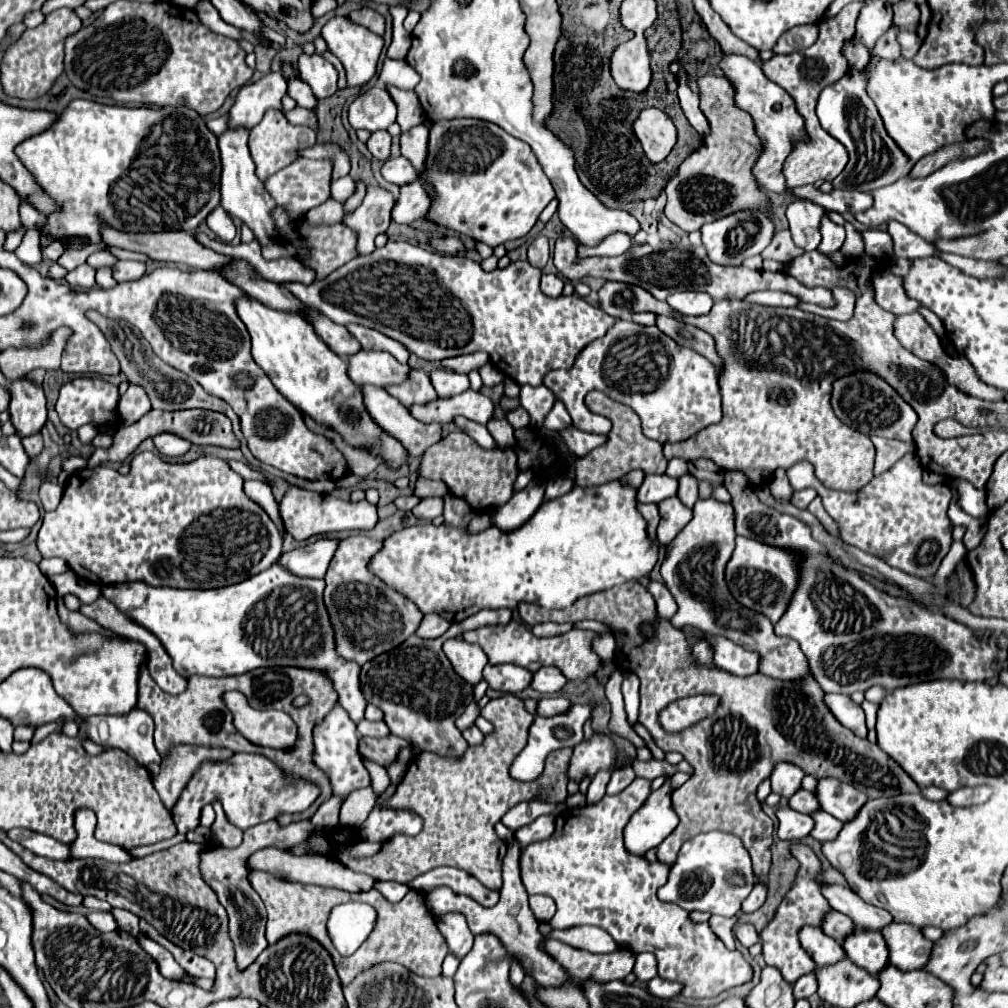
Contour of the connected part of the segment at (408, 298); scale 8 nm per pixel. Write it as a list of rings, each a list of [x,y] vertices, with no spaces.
[[[387,241],[383,249],[375,249],[369,255],[355,257],[351,263],[345,263],[343,267],[327,275],[327,279],[313,281],[311,285],[281,285],[287,287],[307,307],[321,311],[335,323],[359,323],[377,329],[383,335],[403,343],[411,353],[429,361],[485,351],[491,359],[491,365],[499,367],[499,371],[503,371],[519,385],[541,385],[543,377],[549,371],[571,369],[581,349],[591,341],[603,337],[615,323],[611,315],[607,315],[599,307],[589,305],[579,295],[561,295],[557,299],[543,295],[539,289],[539,269],[531,267],[527,261],[513,261],[505,269],[487,273],[477,261],[469,257],[431,253],[403,241]]]

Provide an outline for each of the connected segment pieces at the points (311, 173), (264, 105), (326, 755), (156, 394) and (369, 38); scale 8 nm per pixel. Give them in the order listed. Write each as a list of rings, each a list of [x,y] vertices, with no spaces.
[[[299,159],[293,161],[291,167],[285,167],[283,171],[271,175],[265,183],[265,187],[269,189],[271,197],[275,199],[275,203],[293,219],[301,219],[309,209],[325,203],[331,197],[331,181],[332,181],[333,162],[331,160],[325,161],[311,161],[311,159]]]
[[[269,71],[259,81],[243,85],[229,111],[229,127],[247,125],[247,129],[251,129],[255,123],[261,121],[267,109],[281,107],[285,91],[287,91],[287,81],[281,73],[275,71]]]
[[[339,703],[333,707],[333,711],[313,729],[313,741],[315,741],[315,751],[313,751],[313,763],[329,777],[331,785],[331,795],[347,799],[351,791],[363,789],[371,785],[369,771],[365,769],[363,761],[359,759],[357,753],[357,727],[349,719],[349,715],[339,707]]]
[[[87,311],[87,317],[103,331],[103,335],[107,337],[107,341],[111,343],[111,349],[113,353],[117,355],[119,363],[121,363],[121,369],[123,373],[127,375],[129,383],[139,383],[141,387],[145,387],[149,399],[151,399],[151,405],[153,409],[165,409],[165,411],[179,411],[183,407],[183,401],[181,401],[181,395],[187,387],[187,391],[199,391],[201,393],[201,401],[197,405],[191,405],[191,407],[203,407],[203,409],[211,409],[211,411],[221,411],[221,413],[227,413],[233,421],[233,429],[235,433],[239,435],[239,419],[227,411],[227,405],[223,399],[217,399],[213,395],[207,395],[207,391],[197,385],[197,383],[191,383],[189,385],[189,377],[185,377],[185,381],[181,383],[181,371],[179,369],[173,369],[169,365],[165,365],[153,351],[151,351],[151,345],[143,339],[143,335],[137,331],[137,327],[133,327],[131,323],[123,321],[123,319],[105,319],[103,315],[99,315],[97,311]]]
[[[331,17],[325,23],[321,35],[327,41],[329,51],[343,63],[349,87],[363,85],[375,75],[377,61],[379,61],[379,55],[381,55],[381,49],[383,49],[383,37],[375,35],[373,31],[367,31],[365,27],[359,27],[357,23],[351,23],[349,17]]]

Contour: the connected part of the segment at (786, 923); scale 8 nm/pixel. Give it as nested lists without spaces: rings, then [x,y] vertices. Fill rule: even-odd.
[[[795,845],[793,847],[793,855],[801,863],[801,867],[799,867],[799,871],[795,875],[795,881],[793,881],[791,889],[781,899],[775,915],[771,917],[771,921],[761,931],[765,963],[771,965],[771,967],[777,967],[781,971],[781,975],[789,983],[795,983],[801,975],[811,973],[817,967],[815,961],[807,955],[807,951],[803,951],[803,947],[799,943],[799,931],[805,925],[819,927],[819,923],[823,923],[823,915],[827,915],[827,911],[833,911],[833,907],[829,907],[827,899],[821,893],[825,883],[819,881],[819,877],[821,877],[821,861],[817,859],[817,855],[811,851],[811,847],[805,847],[805,845]]]

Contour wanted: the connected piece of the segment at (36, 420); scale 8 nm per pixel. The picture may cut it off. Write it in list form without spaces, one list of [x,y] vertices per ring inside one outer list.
[[[21,377],[9,383],[9,391],[11,391],[9,415],[15,433],[19,437],[29,437],[39,433],[47,421],[45,395],[41,385],[35,385]]]

